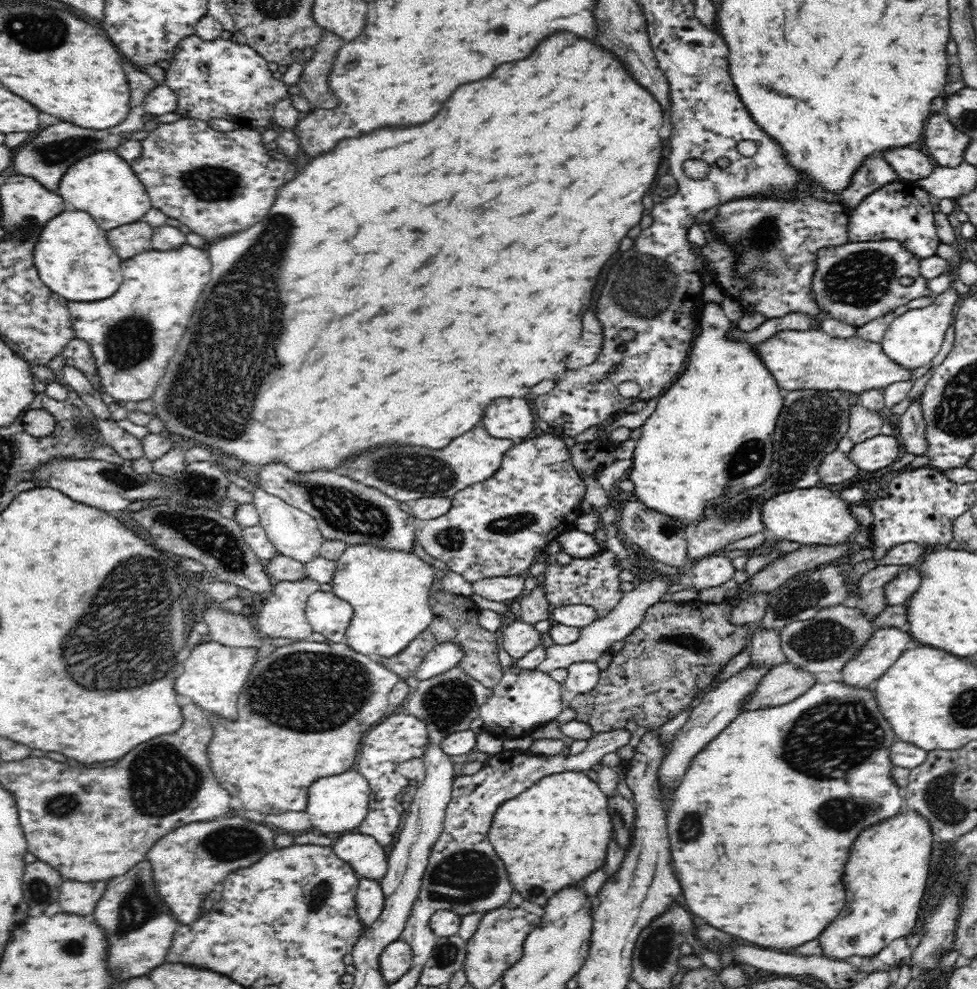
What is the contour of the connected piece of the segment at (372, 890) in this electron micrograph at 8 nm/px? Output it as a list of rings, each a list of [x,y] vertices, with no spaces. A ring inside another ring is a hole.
[[[359,879],[355,903],[356,917],[362,925],[362,930],[366,930],[379,919],[384,908],[384,893],[379,881]]]

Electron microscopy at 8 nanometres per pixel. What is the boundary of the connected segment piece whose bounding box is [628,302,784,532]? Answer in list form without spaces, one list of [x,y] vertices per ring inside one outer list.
[[[702,302],[702,312],[700,312],[700,333],[693,340],[692,348],[689,352],[689,360],[682,374],[674,384],[661,395],[658,400],[656,410],[649,416],[641,426],[641,436],[636,439],[636,447],[633,451],[631,472],[628,479],[634,484],[634,495],[640,503],[653,512],[658,512],[662,516],[668,516],[685,526],[689,532],[704,520],[704,512],[708,508],[718,508],[724,501],[733,499],[736,494],[760,486],[769,474],[770,464],[773,459],[774,443],[772,442],[772,432],[776,426],[776,420],[784,403],[780,395],[780,387],[776,379],[766,370],[756,351],[750,347],[749,343],[728,341],[726,332],[732,327],[729,318],[725,315],[720,303]]]

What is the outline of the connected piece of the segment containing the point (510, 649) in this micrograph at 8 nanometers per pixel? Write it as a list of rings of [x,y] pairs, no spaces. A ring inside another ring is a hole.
[[[516,618],[514,619],[514,623],[506,626],[506,628],[499,633],[499,636],[500,643],[502,644],[504,651],[507,653],[507,655],[510,655],[510,658],[512,658],[513,662],[525,657],[528,655],[528,652],[532,652],[534,648],[543,645],[542,635],[540,632],[536,631],[534,626],[531,624],[522,622]]]

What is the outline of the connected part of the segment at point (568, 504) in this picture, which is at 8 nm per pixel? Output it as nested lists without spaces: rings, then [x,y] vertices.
[[[544,433],[539,437],[533,435],[532,438],[526,438],[525,441],[521,440],[520,442],[516,442],[514,447],[504,454],[500,468],[491,479],[471,484],[470,486],[463,488],[460,492],[457,492],[451,499],[452,508],[450,508],[450,512],[444,514],[444,516],[437,517],[434,520],[421,522],[417,534],[418,544],[420,544],[424,551],[432,556],[432,558],[442,560],[450,571],[460,574],[470,583],[477,582],[484,578],[498,578],[498,576],[506,576],[507,578],[521,576],[521,574],[527,574],[530,566],[537,560],[536,555],[545,552],[550,541],[554,540],[554,538],[558,539],[566,532],[577,529],[576,520],[578,520],[578,516],[582,515],[580,502],[584,499],[585,490],[584,481],[580,478],[574,465],[572,465],[570,453],[568,449],[566,449],[566,444],[564,444],[563,439],[552,433]]]

